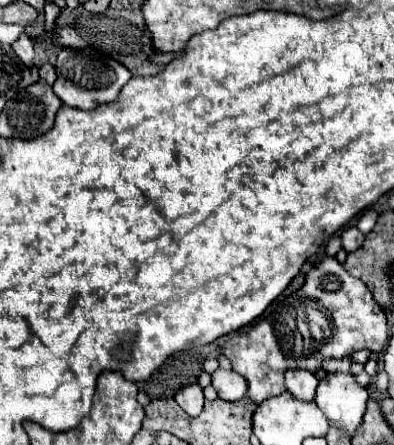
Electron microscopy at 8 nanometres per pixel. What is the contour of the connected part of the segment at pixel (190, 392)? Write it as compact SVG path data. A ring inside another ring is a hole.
M189 384L175 394L175 402L191 416L197 416L203 410L203 390L199 384Z

